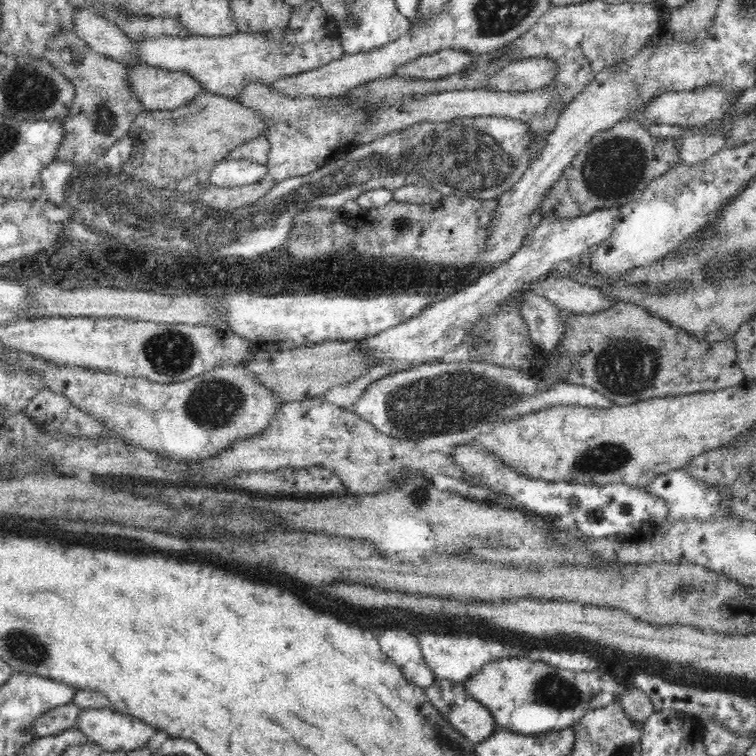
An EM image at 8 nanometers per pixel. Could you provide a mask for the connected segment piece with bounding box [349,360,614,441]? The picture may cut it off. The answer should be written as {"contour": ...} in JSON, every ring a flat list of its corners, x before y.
{"contour":[[459,361,416,365,374,381,350,408,380,432,396,438,418,440,453,432,470,431,478,424,495,426,532,412,558,406,610,409,613,402,587,386,566,381,541,390,540,377,517,368,504,368,489,362]]}

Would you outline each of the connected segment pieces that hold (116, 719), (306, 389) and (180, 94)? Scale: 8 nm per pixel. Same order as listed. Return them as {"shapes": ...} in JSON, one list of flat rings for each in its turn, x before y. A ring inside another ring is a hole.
{"shapes":[[[108,707,80,709,73,728,85,734,105,752,126,753,147,748,150,736,158,731,139,718,120,714]],[[324,341,310,346,299,346,298,348,286,349,278,352,258,351,256,350,253,355,254,358,243,365,246,371,253,372,255,377,268,389,277,396,285,400,285,402,294,402,301,400,314,399,319,394,324,394,330,388,335,386,347,385,362,375,370,371,376,363,374,357,368,357,369,350,363,350,359,346,359,341]],[[142,65,128,71,128,83,145,110,174,110,206,91,194,77,180,70]]]}

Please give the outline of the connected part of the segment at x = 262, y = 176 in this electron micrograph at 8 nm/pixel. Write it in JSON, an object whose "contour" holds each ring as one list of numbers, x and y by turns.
{"contour":[[224,158,210,172,209,182,220,188,250,186,269,178,268,167,250,160,228,160]]}

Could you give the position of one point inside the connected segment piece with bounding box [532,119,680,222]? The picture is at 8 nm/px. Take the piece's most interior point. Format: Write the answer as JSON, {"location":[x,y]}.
{"location":[615,165]}

